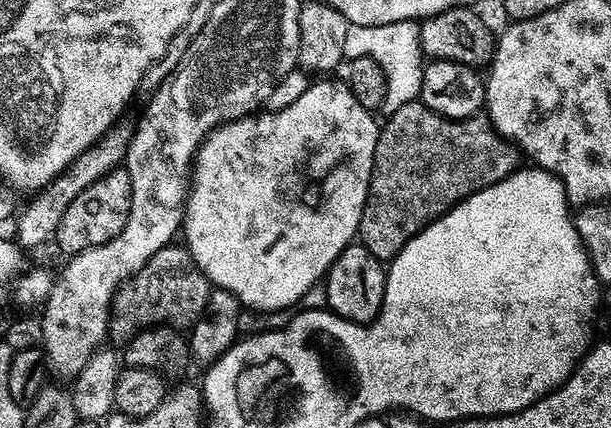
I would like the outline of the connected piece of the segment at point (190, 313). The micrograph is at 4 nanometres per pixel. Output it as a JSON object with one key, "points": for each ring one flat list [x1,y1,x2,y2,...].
{"points":[[179,244,166,246,116,291,115,299,111,302,110,345,125,347,141,330,149,330,152,326,174,326,180,332,190,331,201,312,205,312,212,289,186,247]]}

